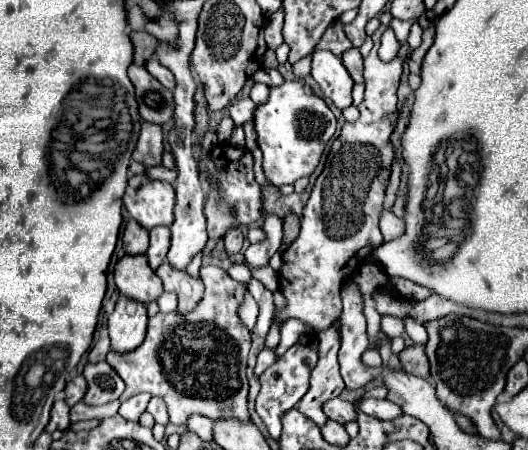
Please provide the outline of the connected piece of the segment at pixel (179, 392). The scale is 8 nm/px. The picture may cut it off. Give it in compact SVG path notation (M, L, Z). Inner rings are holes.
M201 266L201 280L205 284L205 294L195 312L185 316L177 316L177 312L159 312L149 318L147 338L137 350L107 354L107 364L127 386L119 400L125 402L137 392L147 392L151 396L159 394L175 426L187 424L187 418L193 414L203 414L215 422L225 418L251 422L247 408L249 382L245 374L251 332L239 318L239 306L247 294L247 284L233 280L219 266Z

